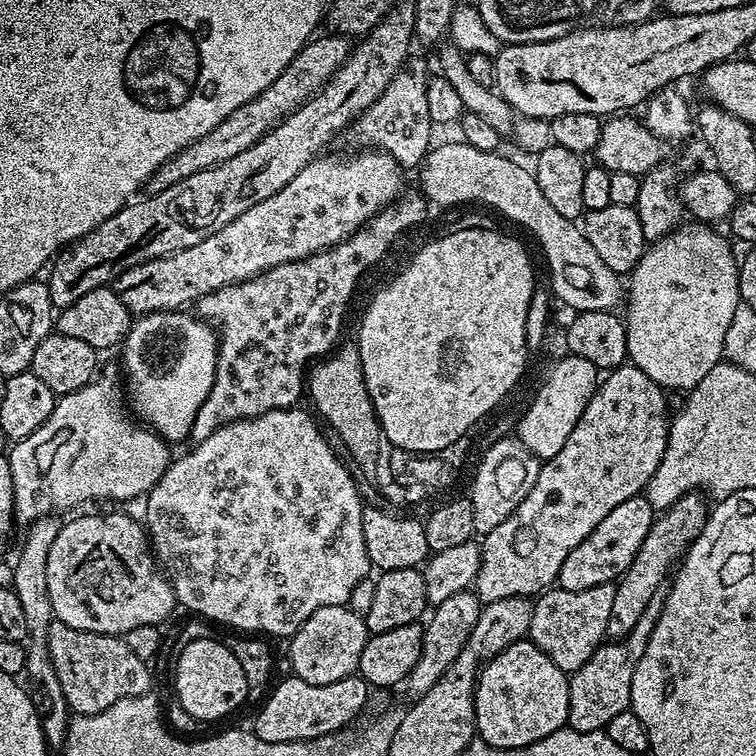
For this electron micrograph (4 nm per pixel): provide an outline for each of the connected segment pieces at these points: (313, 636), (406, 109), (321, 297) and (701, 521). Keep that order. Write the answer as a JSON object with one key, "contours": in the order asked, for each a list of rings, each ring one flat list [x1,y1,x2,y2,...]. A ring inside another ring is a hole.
{"contours":[[[345,605,322,606,302,622,302,626,292,635,288,648,291,671,301,680,311,684,329,684,353,675,360,667,362,646,369,638,364,618,354,614]],[[408,71,399,72,390,82,390,86,382,90,378,102,371,104,354,122,356,136,364,143,361,145,384,152,399,162,401,169,404,170,412,167,415,169,424,163,424,157,428,155,430,145,433,143,432,130,434,130,434,123,427,110,425,77]],[[420,194,408,196,405,200,397,199,387,208,381,208,376,216,363,224,352,236,347,236,333,248,319,252,318,258,310,256,310,262,295,260,279,264,262,274,251,276,249,280,244,280,240,284,231,284,196,301,195,315,215,329,218,333,218,343,214,386,210,394,206,394,206,402,202,402,192,423,193,441,199,442,210,438,214,430,235,420,248,420,252,416,266,414,270,410,291,408,301,403,300,396,302,400,302,393,306,388,306,369,313,362,327,356,337,345,340,323,344,320,348,299,351,298,360,275,383,258,392,242,402,232,412,227,416,220,423,218,424,204,426,205,425,197],[272,290,286,290,290,294,286,308,278,310,280,316,274,316,272,308,264,304,266,292,270,294]],[[699,491,687,492,653,519,638,554,634,554,634,562,630,562,623,577,615,581,614,603,610,605,610,618,606,622,606,637,609,641,626,638,626,634,638,626,646,606,650,606,650,598,662,591,684,553,706,527,709,511,709,501]]]}

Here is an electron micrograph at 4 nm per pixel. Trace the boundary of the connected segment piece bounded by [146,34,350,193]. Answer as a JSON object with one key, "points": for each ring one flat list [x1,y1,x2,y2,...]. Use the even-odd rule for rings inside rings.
{"points":[[320,34,309,40,302,51,288,63,286,70,282,70,282,74,278,74,278,78,274,78,274,82,270,82,266,90,262,90,262,94,238,106,238,110,234,110,234,114,218,122,218,126,214,126,210,134,202,134,202,138,190,142,190,146,162,162,162,166,158,166,148,180,147,191,161,192,174,186,174,182,182,182,182,178,190,178,190,174,202,174,202,170,217,168,222,162,242,154,242,150,250,150,254,142,258,142,267,132,271,132,296,108,302,107,311,96,321,92,328,79,344,65,350,55,349,37,339,34,327,35]]}

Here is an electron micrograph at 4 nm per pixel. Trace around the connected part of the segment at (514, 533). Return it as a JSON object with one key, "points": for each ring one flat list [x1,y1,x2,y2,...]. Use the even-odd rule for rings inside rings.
{"points":[[625,362,620,367,611,369,605,376,608,377,605,380,603,377,597,383,596,393,590,398,586,410,582,410,582,418,578,418,578,426,574,426,574,430,570,430,570,438,566,438,566,446,562,446,562,450,558,450,558,454,554,454,554,458,541,463,538,479,534,482,534,487,530,489,530,494,526,494,526,498,522,498,520,505,510,514,510,518,506,518,506,522,502,522,502,526,494,526,494,530,483,533,480,544,480,565,474,591,484,604,498,602,498,598,514,598,515,596,535,598,541,592,553,587,559,581,562,562,566,562,566,558,570,558,570,550,574,550,574,546,582,543,596,529,598,522,602,522,602,518,606,518,606,514,610,514,610,510,614,510,614,506,622,506,622,502,641,495,647,489,650,478,654,478,654,470,658,470,658,462,662,462,662,454,666,450,668,441,670,411,668,412,668,400,664,397,667,396,665,389,659,388,654,381,646,378,646,374,642,374,642,370,638,370,631,362]]}

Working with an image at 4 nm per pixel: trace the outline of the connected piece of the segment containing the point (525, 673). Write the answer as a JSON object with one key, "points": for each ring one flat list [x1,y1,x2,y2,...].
{"points":[[525,638,506,646,506,650,487,661,476,678,476,736,495,748,525,748,550,734,554,734,568,723,570,694,568,693,569,673,562,671,538,646]]}

